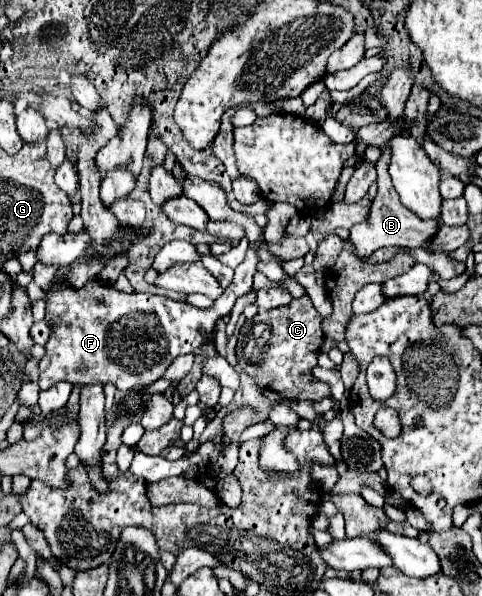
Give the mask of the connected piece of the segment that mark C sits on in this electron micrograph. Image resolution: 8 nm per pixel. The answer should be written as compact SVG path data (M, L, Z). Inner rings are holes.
M302 296L298 300L292 300L288 306L260 312L254 318L246 320L238 334L236 358L238 366L254 380L258 388L272 390L286 400L300 398L316 402L330 396L328 384L312 374L322 342L322 316L312 306L312 300L308 296ZM260 348L264 348L264 358L254 358Z

